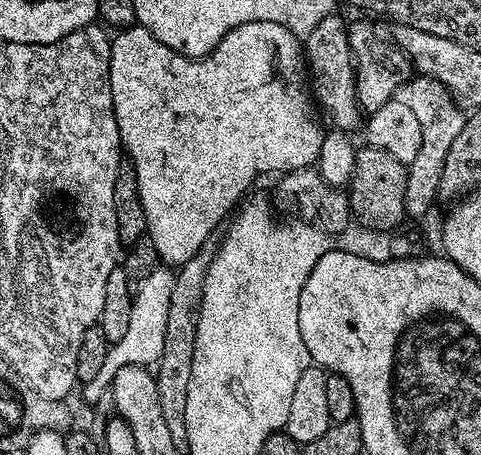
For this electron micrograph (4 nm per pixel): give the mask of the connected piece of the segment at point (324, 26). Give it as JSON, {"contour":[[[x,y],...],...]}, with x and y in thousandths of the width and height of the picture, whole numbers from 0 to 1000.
{"contour":[[[699,35],[676,40],[638,77],[630,92],[638,130],[638,163],[647,174],[647,207],[657,231],[676,240],[674,257],[692,266],[699,284],[734,290],[755,268],[755,244],[742,222],[742,182],[730,143],[726,66]]]}

